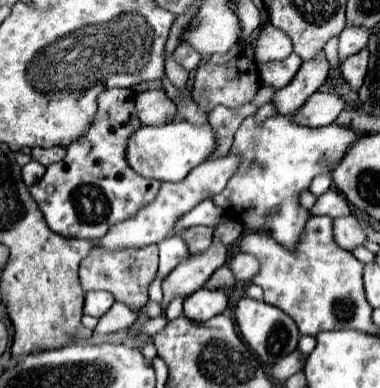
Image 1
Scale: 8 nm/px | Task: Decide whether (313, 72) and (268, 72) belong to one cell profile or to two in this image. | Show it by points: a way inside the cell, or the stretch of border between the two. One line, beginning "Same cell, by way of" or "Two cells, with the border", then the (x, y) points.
Two cells, with the border (276, 90), (283, 89), (283, 87), (291, 83), (297, 71), (301, 68), (302, 62)

